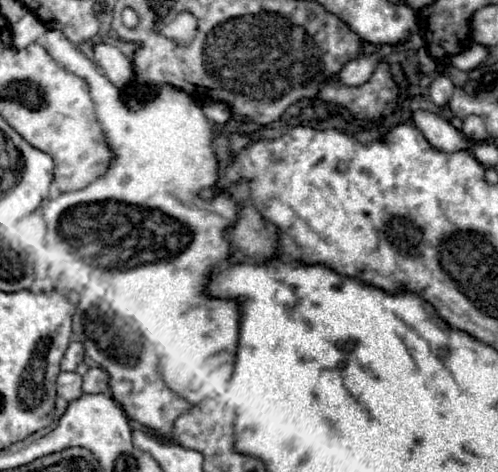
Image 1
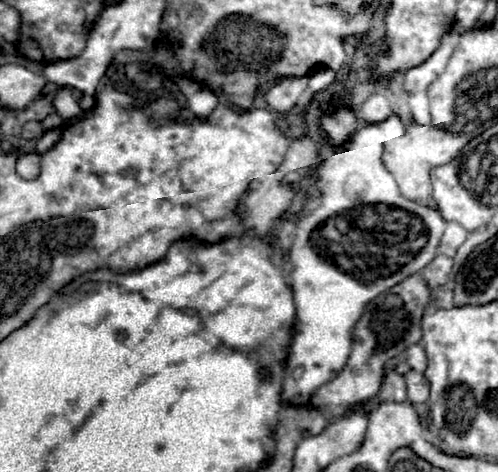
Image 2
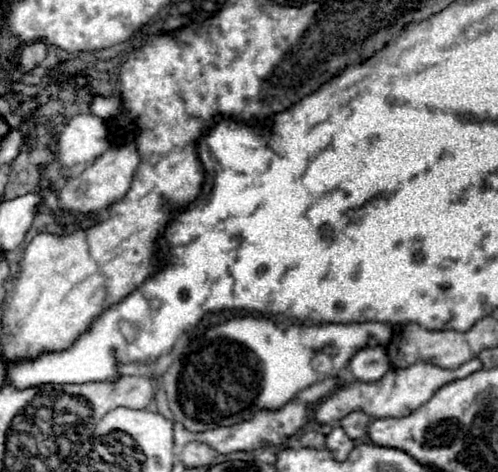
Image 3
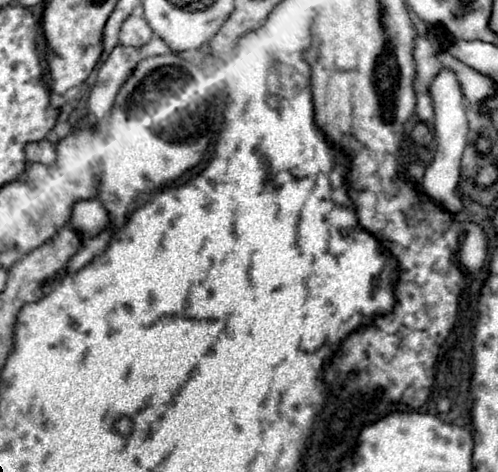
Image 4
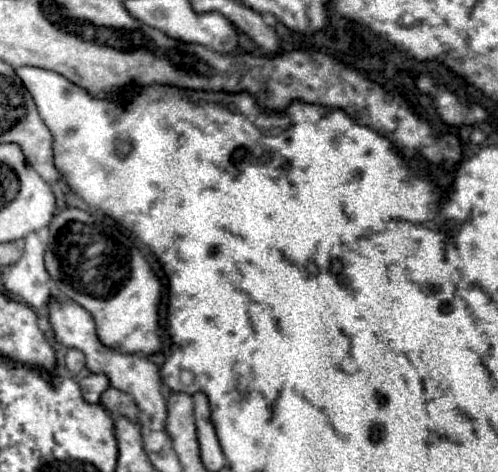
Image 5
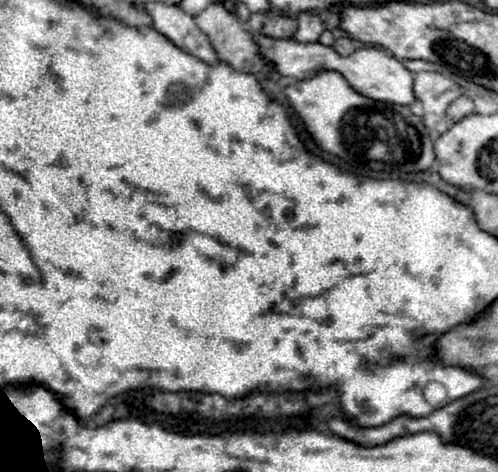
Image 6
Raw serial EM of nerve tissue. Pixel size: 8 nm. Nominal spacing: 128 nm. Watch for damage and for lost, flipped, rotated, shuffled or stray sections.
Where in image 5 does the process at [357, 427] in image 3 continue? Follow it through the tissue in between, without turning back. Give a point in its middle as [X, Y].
[119, 403]

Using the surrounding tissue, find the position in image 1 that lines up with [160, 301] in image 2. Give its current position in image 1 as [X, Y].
[321, 294]

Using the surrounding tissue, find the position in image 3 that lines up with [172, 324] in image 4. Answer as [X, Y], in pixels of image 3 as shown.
[372, 222]

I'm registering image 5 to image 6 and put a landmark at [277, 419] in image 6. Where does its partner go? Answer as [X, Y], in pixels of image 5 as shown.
[311, 62]

